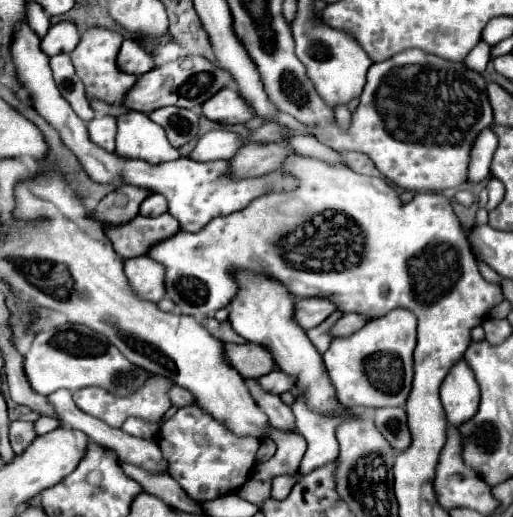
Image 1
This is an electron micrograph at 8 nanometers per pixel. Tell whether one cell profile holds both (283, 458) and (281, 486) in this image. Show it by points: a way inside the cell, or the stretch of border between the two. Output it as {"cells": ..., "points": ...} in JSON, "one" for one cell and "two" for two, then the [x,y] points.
{"cells":"two","points":[[271,482],[276,477],[294,477],[298,474]]}

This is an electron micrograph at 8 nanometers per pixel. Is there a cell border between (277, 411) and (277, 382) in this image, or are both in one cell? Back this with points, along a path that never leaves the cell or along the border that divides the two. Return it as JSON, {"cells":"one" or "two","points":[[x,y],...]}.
{"cells":"two","points":[[256,378],[260,386],[265,391],[274,394],[280,394]]}

